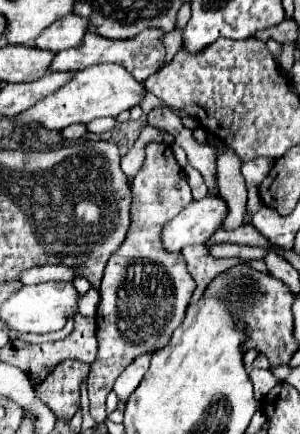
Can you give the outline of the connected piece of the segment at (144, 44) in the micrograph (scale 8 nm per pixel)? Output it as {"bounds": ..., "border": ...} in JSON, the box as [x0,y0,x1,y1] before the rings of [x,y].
{"bounds":[50,28,166,82],"border":[[[158,28],[144,30],[138,36],[128,38],[128,40],[110,40],[110,38],[104,38],[104,36],[98,36],[98,34],[86,34],[84,46],[80,50],[58,52],[50,70],[84,70],[84,68],[94,66],[94,64],[114,62],[114,64],[126,66],[132,72],[132,76],[136,76],[136,80],[144,82],[148,76],[152,76],[164,64],[164,58],[166,58],[166,48],[162,44],[164,34],[166,32],[158,30]]]}

